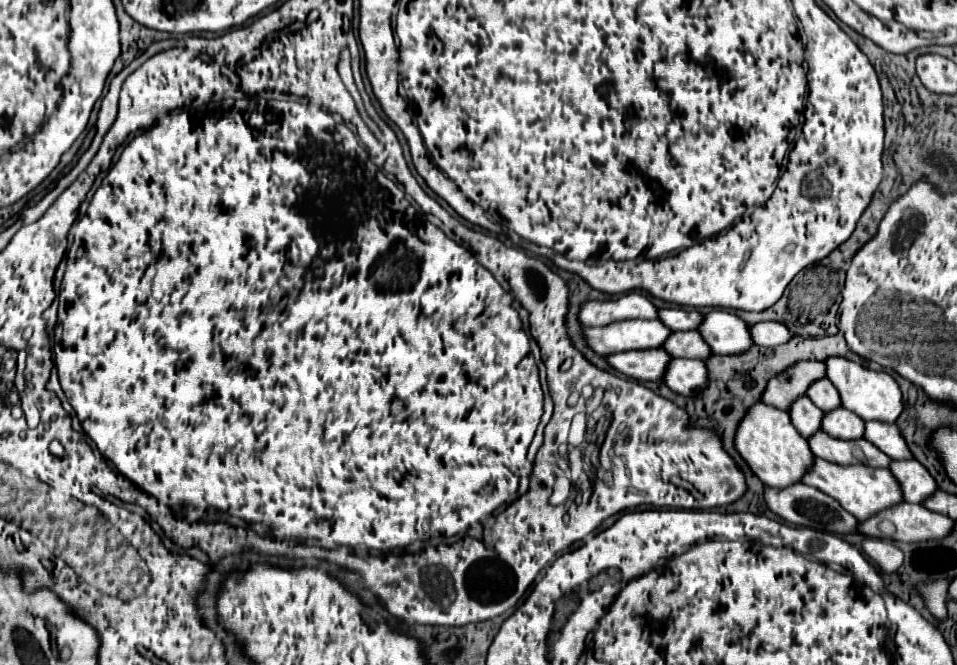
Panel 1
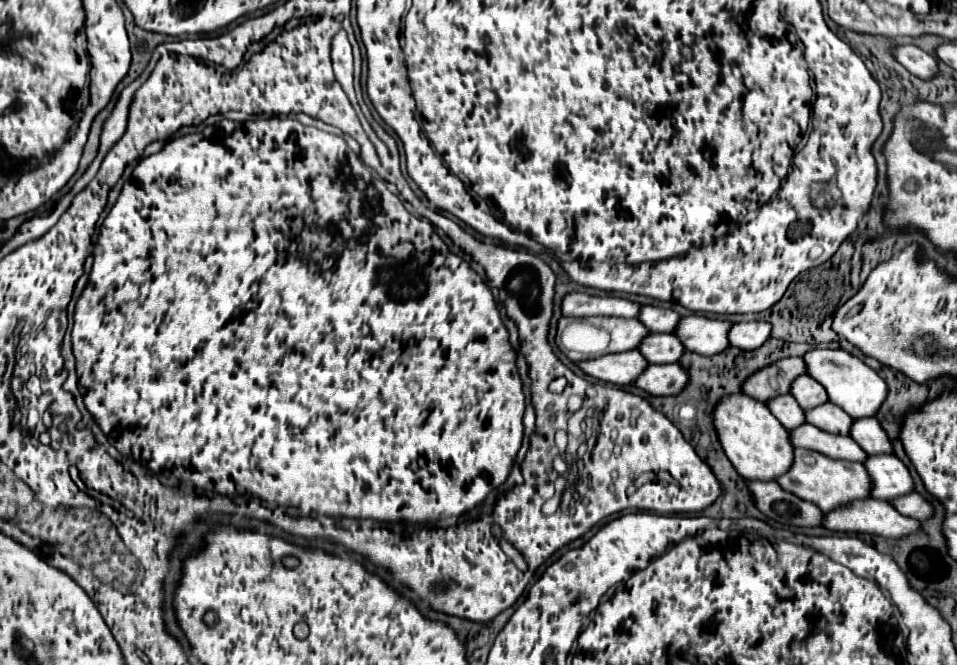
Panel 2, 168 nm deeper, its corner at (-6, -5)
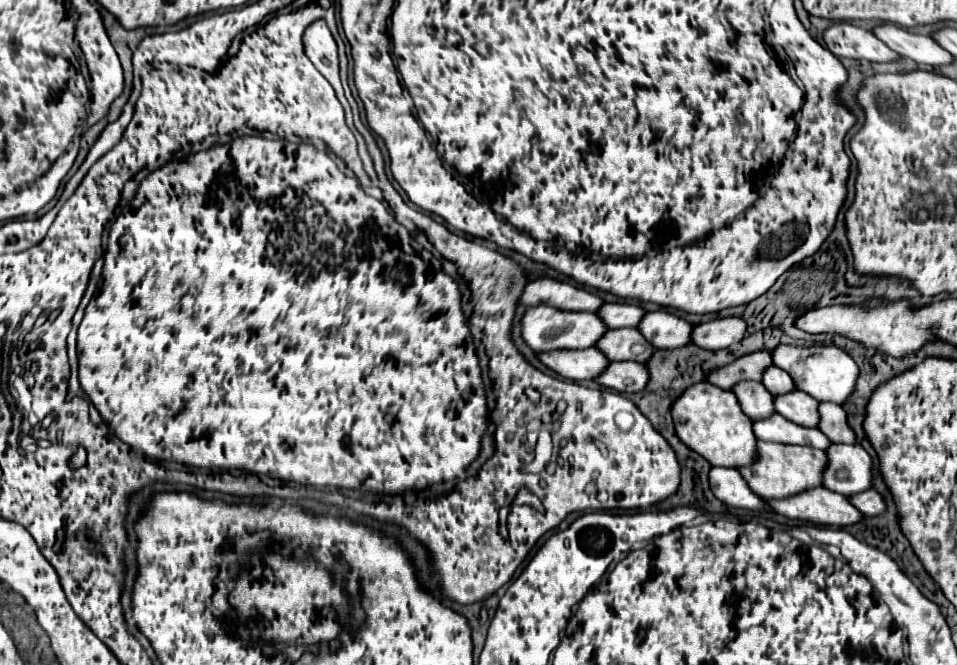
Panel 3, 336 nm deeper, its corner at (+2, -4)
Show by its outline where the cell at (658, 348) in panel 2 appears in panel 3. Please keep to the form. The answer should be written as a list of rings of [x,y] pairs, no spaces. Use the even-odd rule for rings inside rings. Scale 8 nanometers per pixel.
[[[636,328],[610,330],[598,340],[596,348],[606,352],[610,360],[634,360],[640,364],[644,364],[654,352],[654,346]]]

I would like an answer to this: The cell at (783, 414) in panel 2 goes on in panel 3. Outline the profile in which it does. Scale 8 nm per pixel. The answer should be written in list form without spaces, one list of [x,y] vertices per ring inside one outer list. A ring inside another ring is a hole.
[[[744,380],[742,384],[734,384],[734,396],[738,396],[738,404],[752,420],[766,418],[774,412],[774,396],[762,386],[762,382]]]

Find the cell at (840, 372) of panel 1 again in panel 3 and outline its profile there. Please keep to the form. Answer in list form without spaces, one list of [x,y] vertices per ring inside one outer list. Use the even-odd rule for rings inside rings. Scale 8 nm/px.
[[[780,344],[770,352],[774,356],[774,366],[786,370],[794,386],[810,396],[814,396],[818,402],[834,402],[842,404],[854,390],[856,378],[858,378],[858,366],[856,362],[838,346],[834,344],[814,344],[814,346],[786,346]]]

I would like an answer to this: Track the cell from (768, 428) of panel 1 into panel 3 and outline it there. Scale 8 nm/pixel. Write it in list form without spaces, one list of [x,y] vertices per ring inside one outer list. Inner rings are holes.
[[[698,382],[694,388],[686,388],[674,408],[670,408],[676,436],[692,452],[706,458],[712,466],[740,468],[756,460],[756,436],[752,432],[750,418],[742,412],[736,396],[730,390],[722,390],[708,382]]]

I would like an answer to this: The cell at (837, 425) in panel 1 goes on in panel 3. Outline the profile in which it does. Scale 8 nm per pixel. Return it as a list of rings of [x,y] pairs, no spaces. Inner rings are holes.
[[[792,390],[788,394],[774,398],[774,408],[778,408],[778,414],[788,418],[794,424],[816,428],[818,426],[818,402],[800,390]]]

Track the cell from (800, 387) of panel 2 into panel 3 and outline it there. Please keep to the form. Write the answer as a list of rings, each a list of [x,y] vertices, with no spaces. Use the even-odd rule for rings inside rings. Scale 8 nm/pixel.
[[[770,366],[770,368],[766,368],[766,372],[762,372],[762,384],[774,396],[794,390],[794,382],[790,380],[790,376],[776,366]]]

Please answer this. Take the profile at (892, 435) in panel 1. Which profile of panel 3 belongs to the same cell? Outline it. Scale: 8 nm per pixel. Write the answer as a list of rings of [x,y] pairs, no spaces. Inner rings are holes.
[[[822,404],[818,406],[818,414],[822,416],[818,430],[828,436],[832,442],[842,442],[842,444],[854,444],[854,432],[850,430],[846,422],[846,412],[838,404]]]

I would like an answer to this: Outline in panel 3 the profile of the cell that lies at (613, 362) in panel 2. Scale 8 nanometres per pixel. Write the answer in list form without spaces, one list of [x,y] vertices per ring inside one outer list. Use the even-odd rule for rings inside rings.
[[[586,348],[582,352],[538,352],[536,356],[544,366],[570,380],[594,380],[610,362],[596,348]]]

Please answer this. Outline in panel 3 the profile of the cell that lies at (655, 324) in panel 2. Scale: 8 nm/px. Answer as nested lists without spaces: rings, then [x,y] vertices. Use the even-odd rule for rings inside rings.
[[[604,302],[602,308],[598,308],[598,316],[606,320],[608,328],[626,328],[626,326],[638,326],[638,322],[644,316],[644,310],[634,304]]]

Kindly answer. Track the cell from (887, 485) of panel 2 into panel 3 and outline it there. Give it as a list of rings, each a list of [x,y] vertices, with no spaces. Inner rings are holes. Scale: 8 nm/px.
[[[830,444],[830,448],[824,450],[826,456],[830,456],[830,464],[826,464],[822,486],[850,496],[856,492],[864,492],[870,488],[870,456],[864,448],[856,444]],[[838,468],[846,468],[850,478],[838,480],[834,478],[834,472]]]

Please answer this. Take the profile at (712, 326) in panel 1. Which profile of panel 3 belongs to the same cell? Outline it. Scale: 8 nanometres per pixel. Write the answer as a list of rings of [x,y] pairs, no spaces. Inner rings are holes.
[[[656,310],[642,316],[638,330],[642,336],[646,336],[646,340],[650,340],[650,344],[654,344],[654,348],[680,348],[684,344],[690,344],[692,324],[676,314]]]

